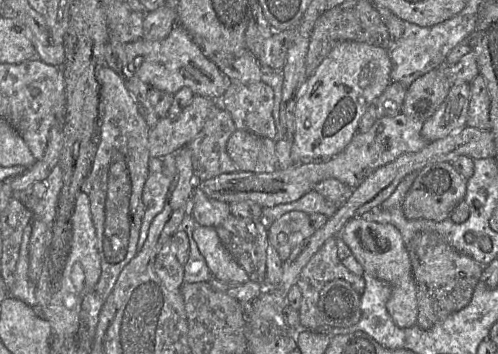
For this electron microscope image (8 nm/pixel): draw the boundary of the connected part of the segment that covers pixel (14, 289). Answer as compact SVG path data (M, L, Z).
M29 223L22 235L22 242L20 245L19 258L16 266L15 280L12 287L9 289L9 295L13 298L18 298L28 305L34 307L37 305L35 296L34 283L28 277L29 268L29 241L32 233L32 223Z

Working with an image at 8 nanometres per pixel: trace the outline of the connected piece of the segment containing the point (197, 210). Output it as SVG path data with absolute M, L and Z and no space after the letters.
M197 182L192 194L192 216L200 226L216 227L230 214L228 203L208 197L197 187Z

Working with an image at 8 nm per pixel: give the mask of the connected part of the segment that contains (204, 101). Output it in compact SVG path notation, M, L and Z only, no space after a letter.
M195 95L191 104L176 116L166 115L161 117L154 127L150 127L148 136L150 157L161 158L165 155L175 153L180 148L186 146L201 131L211 111L217 105L219 103L215 100Z

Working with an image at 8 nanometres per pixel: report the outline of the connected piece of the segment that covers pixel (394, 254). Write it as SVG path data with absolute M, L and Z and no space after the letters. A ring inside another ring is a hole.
M358 217L349 220L344 225L340 237L365 272L387 282L391 287L391 295L386 308L395 325L400 328L416 325L418 316L417 287L412 274L407 246L399 230L388 223L374 222Z

